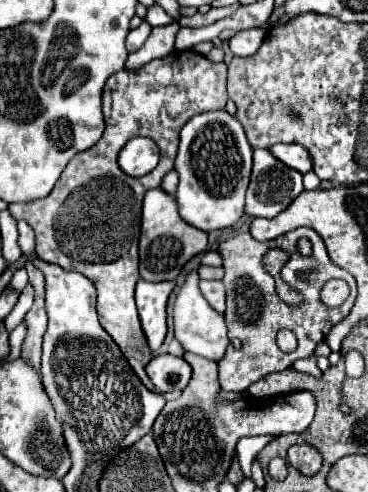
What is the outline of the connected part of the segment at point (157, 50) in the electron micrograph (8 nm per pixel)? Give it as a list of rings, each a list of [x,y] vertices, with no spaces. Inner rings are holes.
[[[178,21],[165,26],[153,27],[143,47],[129,54],[125,63],[128,70],[134,71],[154,59],[163,58],[173,53],[175,36],[180,29]]]

